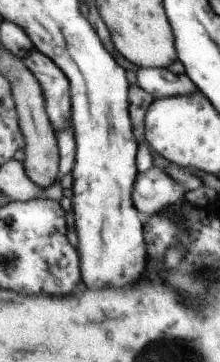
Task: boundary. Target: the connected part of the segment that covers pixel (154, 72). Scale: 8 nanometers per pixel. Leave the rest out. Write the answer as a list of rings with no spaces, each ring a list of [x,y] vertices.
[[[139,68],[136,85],[152,95],[153,99],[167,96],[196,94],[196,85],[185,74],[173,74],[165,68]]]

